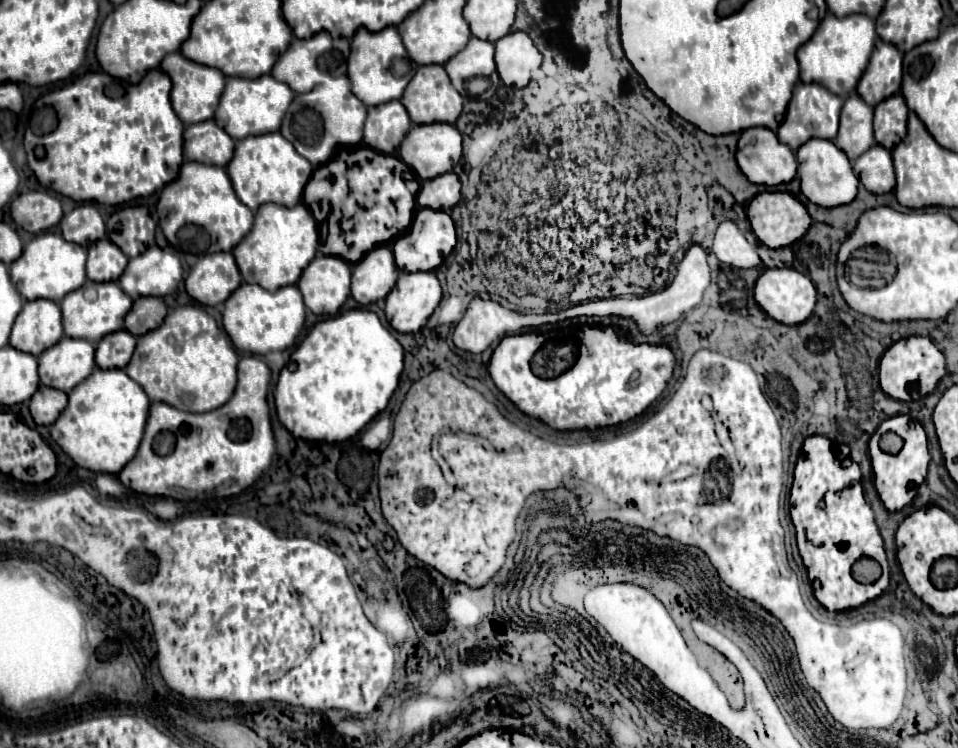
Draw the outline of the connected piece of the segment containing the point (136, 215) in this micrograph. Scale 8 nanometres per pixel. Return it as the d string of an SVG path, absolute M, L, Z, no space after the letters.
M129 206L109 218L107 232L109 240L131 258L155 243L156 226L147 208Z

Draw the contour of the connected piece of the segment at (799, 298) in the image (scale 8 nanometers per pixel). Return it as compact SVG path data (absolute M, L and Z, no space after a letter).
M773 268L773 270L765 270L759 276L755 284L755 300L773 320L789 326L797 326L803 324L815 312L817 290L811 278L797 272L795 268Z

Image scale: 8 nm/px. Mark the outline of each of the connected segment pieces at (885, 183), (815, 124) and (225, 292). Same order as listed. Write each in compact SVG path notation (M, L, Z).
M871 146L859 160L853 162L855 174L861 178L863 186L873 194L885 194L895 188L895 168L892 155L883 146Z
M797 82L793 98L791 98L787 114L785 114L785 120L779 126L779 130L777 130L777 136L791 150L797 150L799 146L803 146L811 138L833 140L837 136L841 108L843 108L843 98L837 96L837 94L833 94L833 92L829 92L821 84L803 84L803 82Z
M215 252L203 256L189 272L185 280L185 290L191 298L205 306L215 306L227 300L235 288L241 284L241 274L237 270L231 252Z

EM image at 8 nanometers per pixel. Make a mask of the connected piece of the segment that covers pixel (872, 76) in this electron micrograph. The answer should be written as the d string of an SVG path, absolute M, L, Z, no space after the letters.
M877 40L869 66L857 84L857 94L869 106L875 106L887 96L897 94L899 88L901 88L901 54L893 44Z

